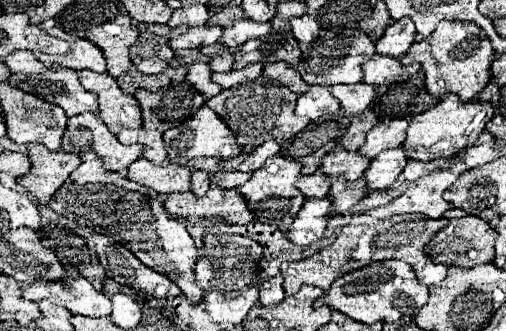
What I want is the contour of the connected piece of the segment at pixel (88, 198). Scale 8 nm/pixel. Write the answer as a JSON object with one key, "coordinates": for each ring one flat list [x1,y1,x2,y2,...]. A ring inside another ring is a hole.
{"coordinates":[[99,157,85,159,69,179,59,187,59,191,49,201,49,207,61,215,69,217,95,233,103,233,123,243,143,265,167,275,179,285,183,295,197,305,203,301,203,289,195,283,195,263,199,261,197,247,189,237,183,221,169,221,163,215,163,205,155,191,127,181,121,173,107,173],[101,227,107,227,101,231]]}

